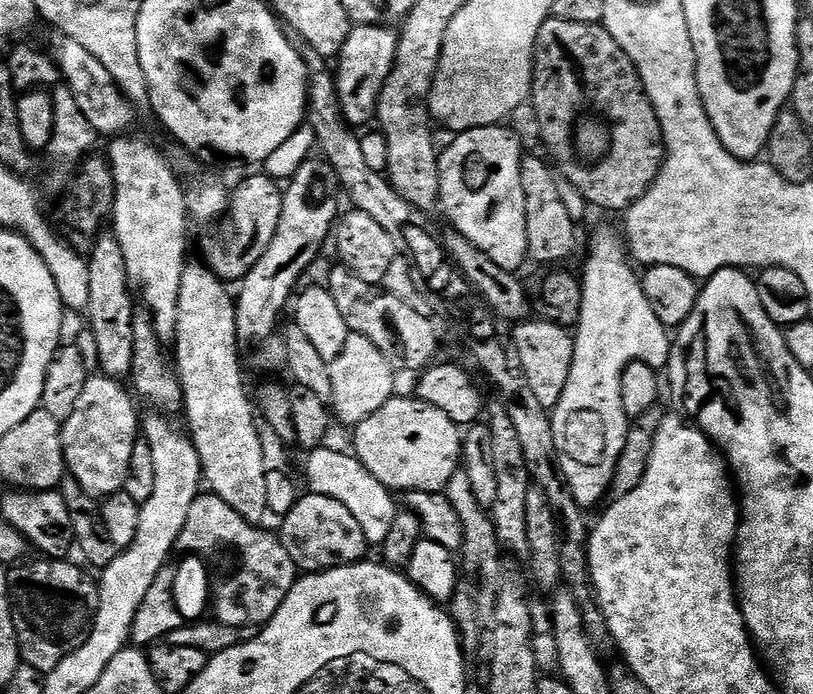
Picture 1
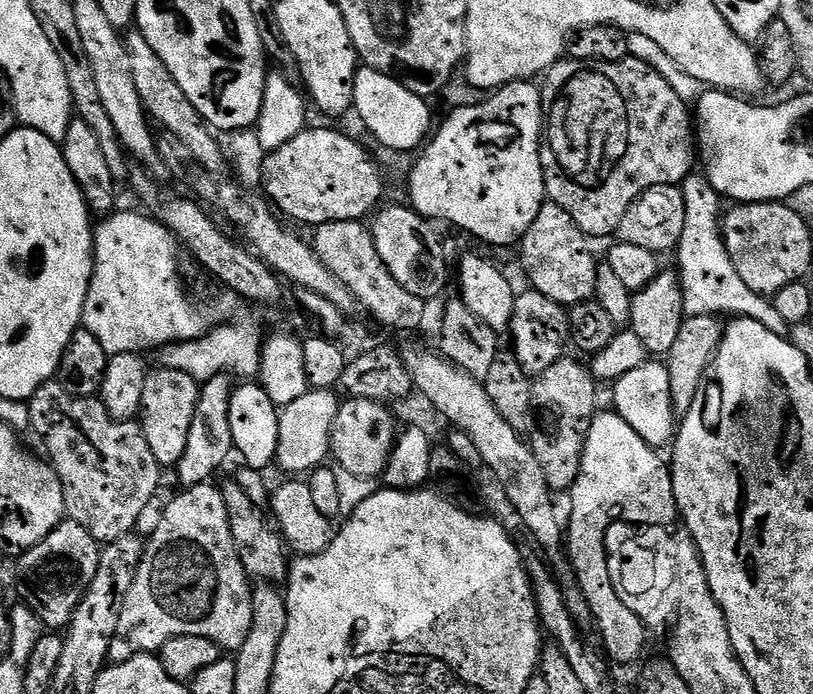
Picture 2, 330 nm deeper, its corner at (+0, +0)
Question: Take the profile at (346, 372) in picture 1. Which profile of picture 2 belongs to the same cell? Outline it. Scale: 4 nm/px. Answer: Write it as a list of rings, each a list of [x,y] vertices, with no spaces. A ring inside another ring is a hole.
[[[314,388],[302,398],[279,409],[278,446],[275,467],[292,474],[311,474],[329,459],[332,450],[334,418],[338,418],[341,397],[330,388]]]

